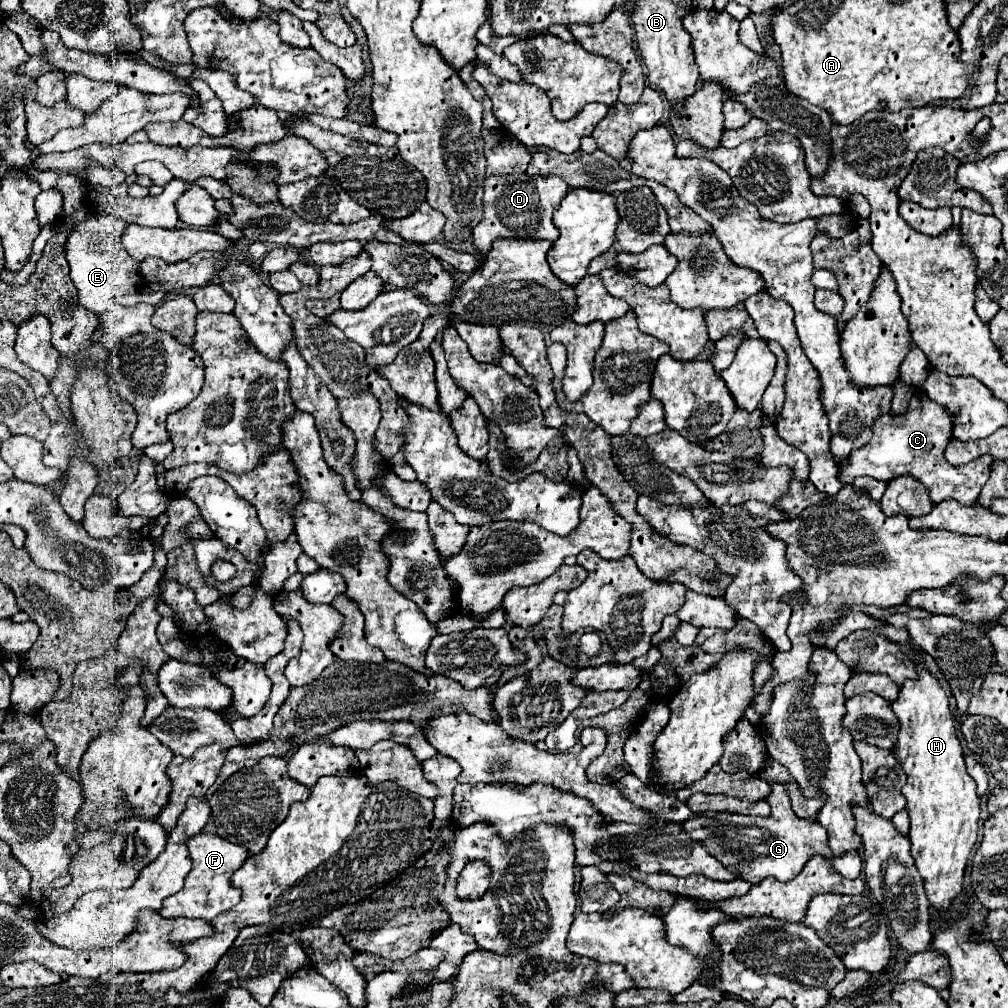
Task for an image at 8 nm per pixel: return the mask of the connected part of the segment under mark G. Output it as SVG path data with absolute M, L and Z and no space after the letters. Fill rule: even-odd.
M770 782L772 792L768 794L768 804L772 808L770 816L744 816L744 814L732 814L732 812L700 812L690 816L686 822L682 822L682 830L696 842L700 842L706 852L710 852L714 858L718 858L726 868L732 872L738 872L740 878L744 878L750 884L758 884L760 880L774 876L776 880L788 882L794 876L800 874L804 864L814 856L822 854L830 860L834 860L834 870L840 872L844 878L858 878L862 872L862 860L854 852L844 854L842 858L836 858L828 846L828 832L822 828L822 824L816 820L806 820L796 816L790 804L788 788L782 782Z

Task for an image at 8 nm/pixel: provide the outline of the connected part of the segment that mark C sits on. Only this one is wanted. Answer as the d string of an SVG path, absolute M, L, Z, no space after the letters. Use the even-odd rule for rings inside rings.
M918 390L908 406L908 412L900 418L892 418L890 414L880 416L874 422L874 436L872 440L862 446L860 450L854 450L848 458L848 462L842 466L840 480L844 484L852 484L856 476L872 476L884 482L890 482L894 476L914 476L918 482L922 482L928 488L930 500L934 504L946 500L946 498L956 498L964 506L972 506L982 490L982 486L988 480L990 456L980 456L968 464L962 466L952 466L946 462L942 456L942 438L944 438L944 428L950 430L954 426L954 416L940 406L938 402L930 400L926 392Z

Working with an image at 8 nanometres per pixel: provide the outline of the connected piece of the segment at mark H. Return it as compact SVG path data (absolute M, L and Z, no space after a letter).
M912 662L918 678L900 686L898 698L890 704L900 722L894 756L902 764L908 782L902 786L910 814L910 842L916 868L932 906L948 908L962 890L968 854L976 844L980 798L976 784L966 772L960 738L956 736L948 696L924 662Z

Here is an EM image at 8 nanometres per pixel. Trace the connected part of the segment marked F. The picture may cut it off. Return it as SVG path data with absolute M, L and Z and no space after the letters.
M200 832L186 840L192 858L192 870L184 880L184 888L168 898L164 898L160 914L174 918L174 916L188 916L188 918L204 918L212 920L218 914L230 910L240 900L240 890L232 884L232 874L244 864L248 858L248 850L242 844L232 844L226 838L220 838L210 832Z

